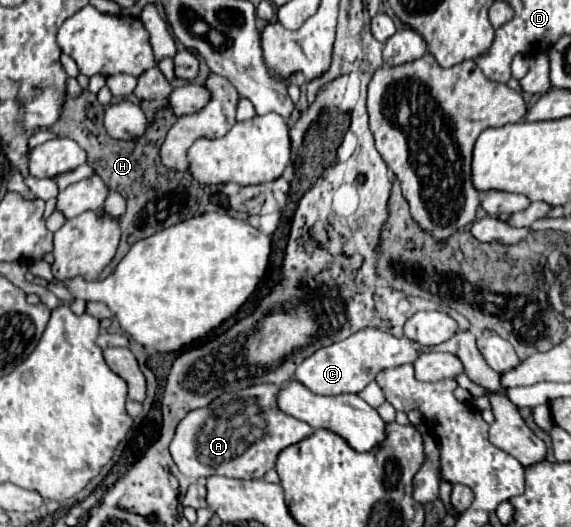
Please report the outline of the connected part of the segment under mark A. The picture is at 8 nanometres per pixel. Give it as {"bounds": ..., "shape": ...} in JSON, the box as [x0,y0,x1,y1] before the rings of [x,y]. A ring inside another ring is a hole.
{"bounds":[170,383,316,479],"shape":[[[258,383],[228,395],[216,397],[208,407],[190,411],[176,427],[170,443],[170,455],[178,469],[194,479],[224,475],[232,479],[262,479],[276,467],[280,451],[304,441],[316,429],[308,423],[286,415],[276,403],[280,387]]]}

